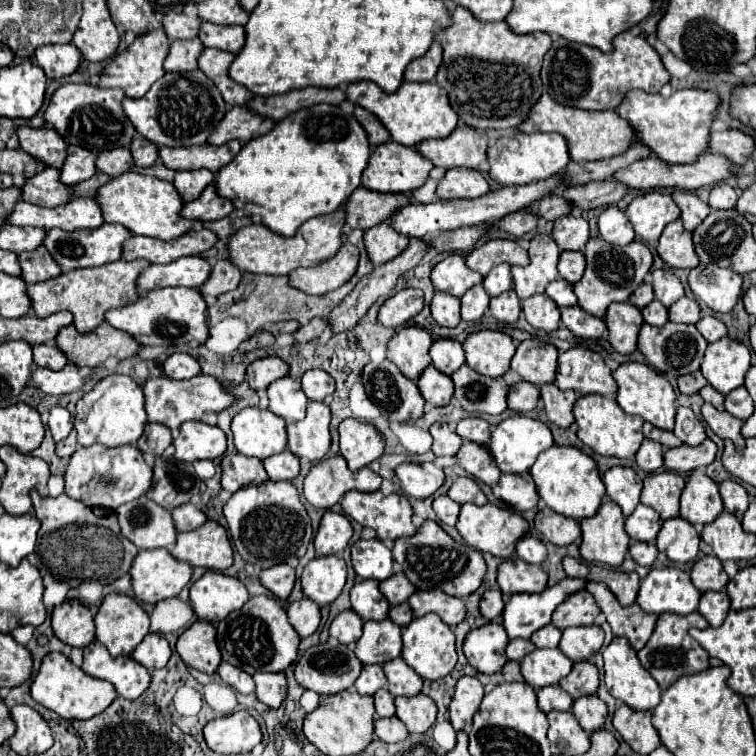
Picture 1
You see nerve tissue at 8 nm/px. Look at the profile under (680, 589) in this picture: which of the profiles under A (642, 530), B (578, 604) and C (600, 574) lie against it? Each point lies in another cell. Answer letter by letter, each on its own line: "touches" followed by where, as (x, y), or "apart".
A: apart
B: apart
C: touches (638, 590)

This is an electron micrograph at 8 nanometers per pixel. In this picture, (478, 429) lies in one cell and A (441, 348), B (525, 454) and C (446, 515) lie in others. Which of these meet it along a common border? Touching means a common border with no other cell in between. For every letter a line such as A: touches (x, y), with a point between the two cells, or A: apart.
A: apart
B: touches (490, 436)
C: apart

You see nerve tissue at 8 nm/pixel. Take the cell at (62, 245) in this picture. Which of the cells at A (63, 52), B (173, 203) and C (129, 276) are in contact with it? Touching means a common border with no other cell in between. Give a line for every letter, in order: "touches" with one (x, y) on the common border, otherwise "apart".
A: apart
B: touches (120, 225)
C: touches (92, 266)

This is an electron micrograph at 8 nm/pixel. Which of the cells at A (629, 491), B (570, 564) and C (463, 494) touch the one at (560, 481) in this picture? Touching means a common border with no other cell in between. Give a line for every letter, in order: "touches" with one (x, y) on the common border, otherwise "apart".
A: touches (604, 485)
B: apart
C: apart

